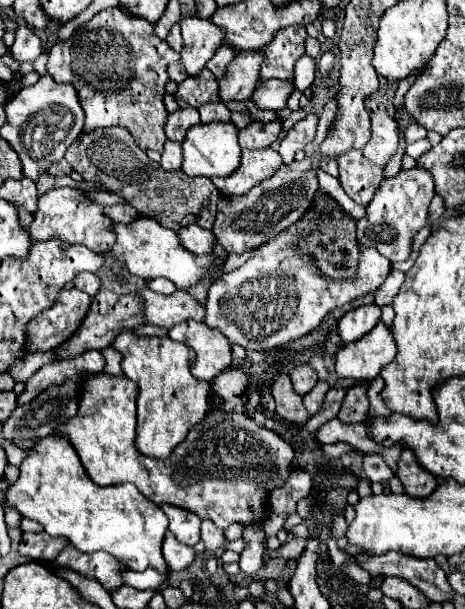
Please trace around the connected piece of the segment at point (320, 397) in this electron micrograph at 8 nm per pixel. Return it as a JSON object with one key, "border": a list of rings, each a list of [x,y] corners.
{"border":[[[319,382],[309,394],[303,396],[303,404],[305,404],[305,408],[307,408],[307,412],[309,412],[311,416],[321,410],[327,390],[329,390],[329,384],[327,384],[327,382]]]}

